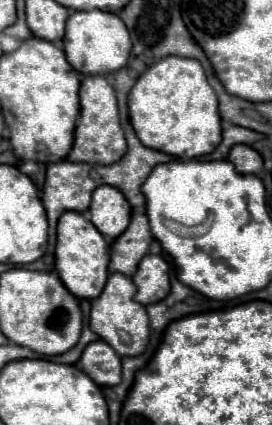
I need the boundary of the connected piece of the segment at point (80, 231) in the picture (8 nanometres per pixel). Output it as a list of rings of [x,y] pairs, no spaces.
[[[66,211],[58,221],[58,243],[55,249],[55,270],[62,283],[78,299],[96,299],[108,281],[108,263],[110,263],[110,245],[96,227],[76,211]]]

